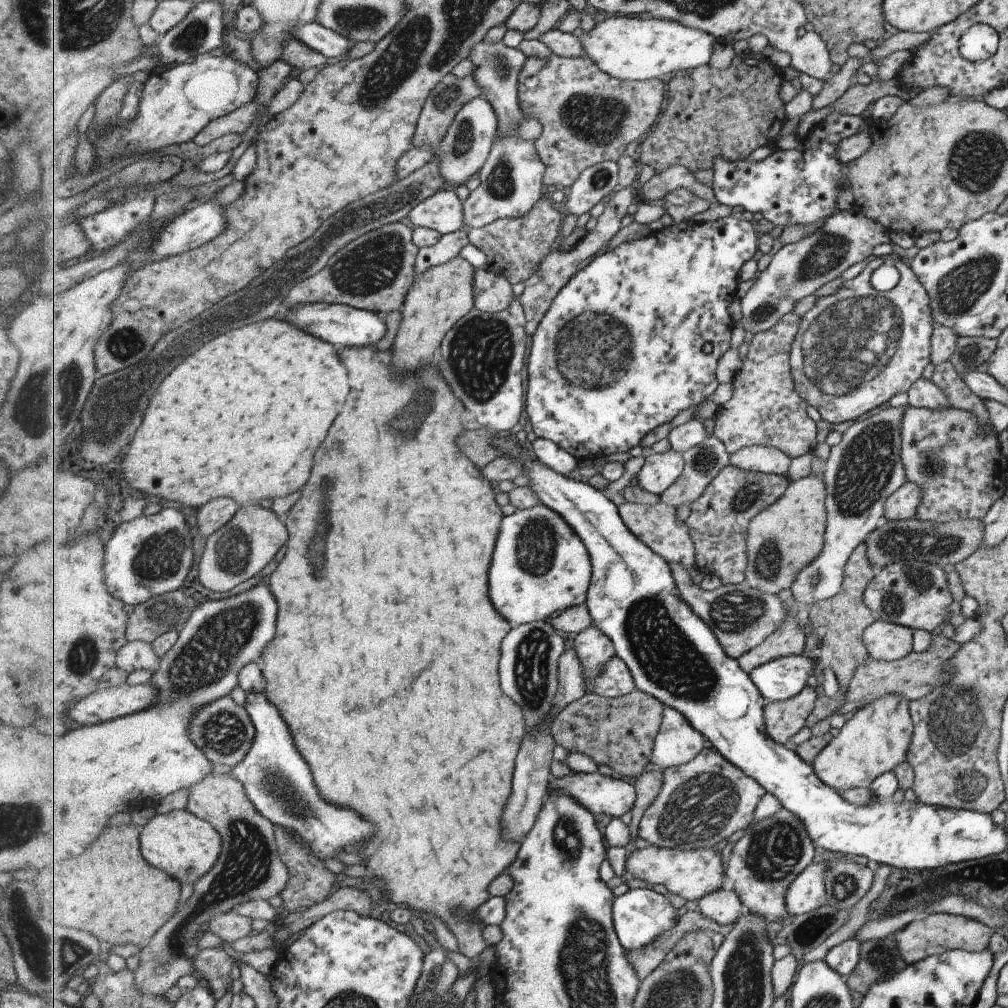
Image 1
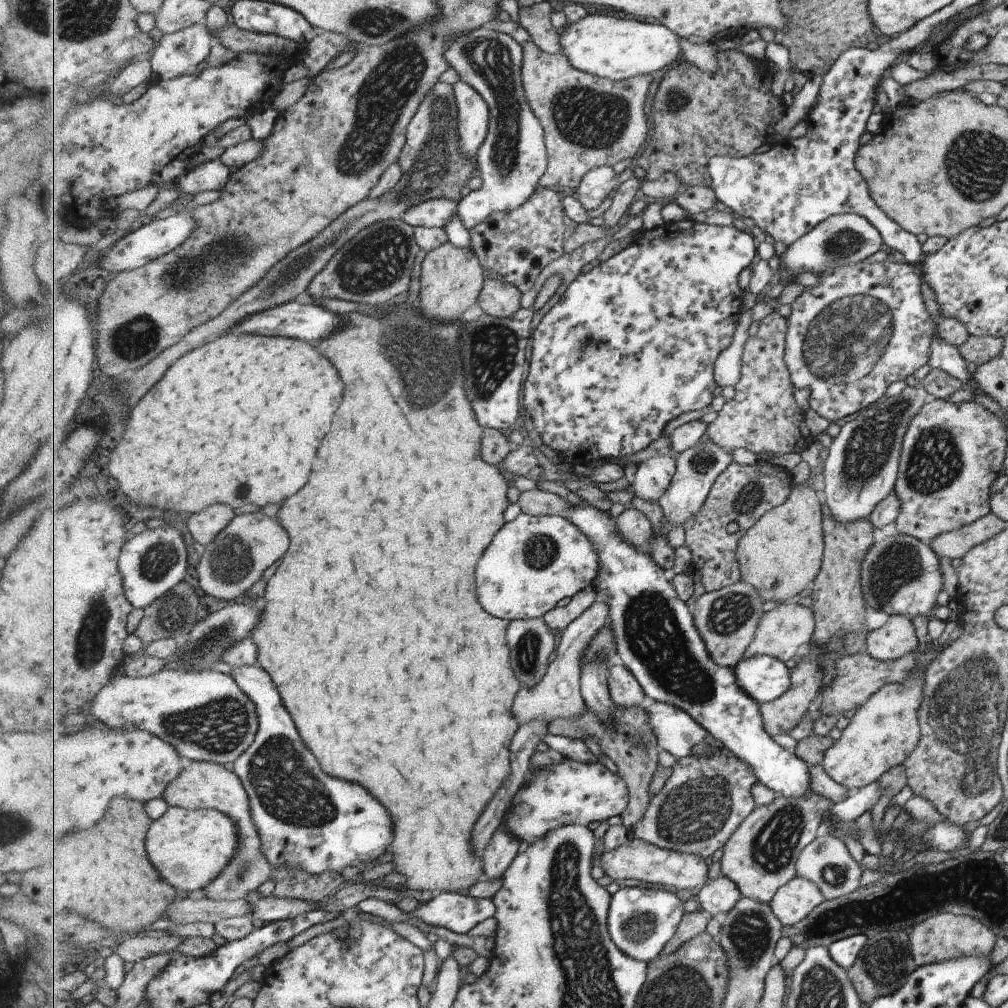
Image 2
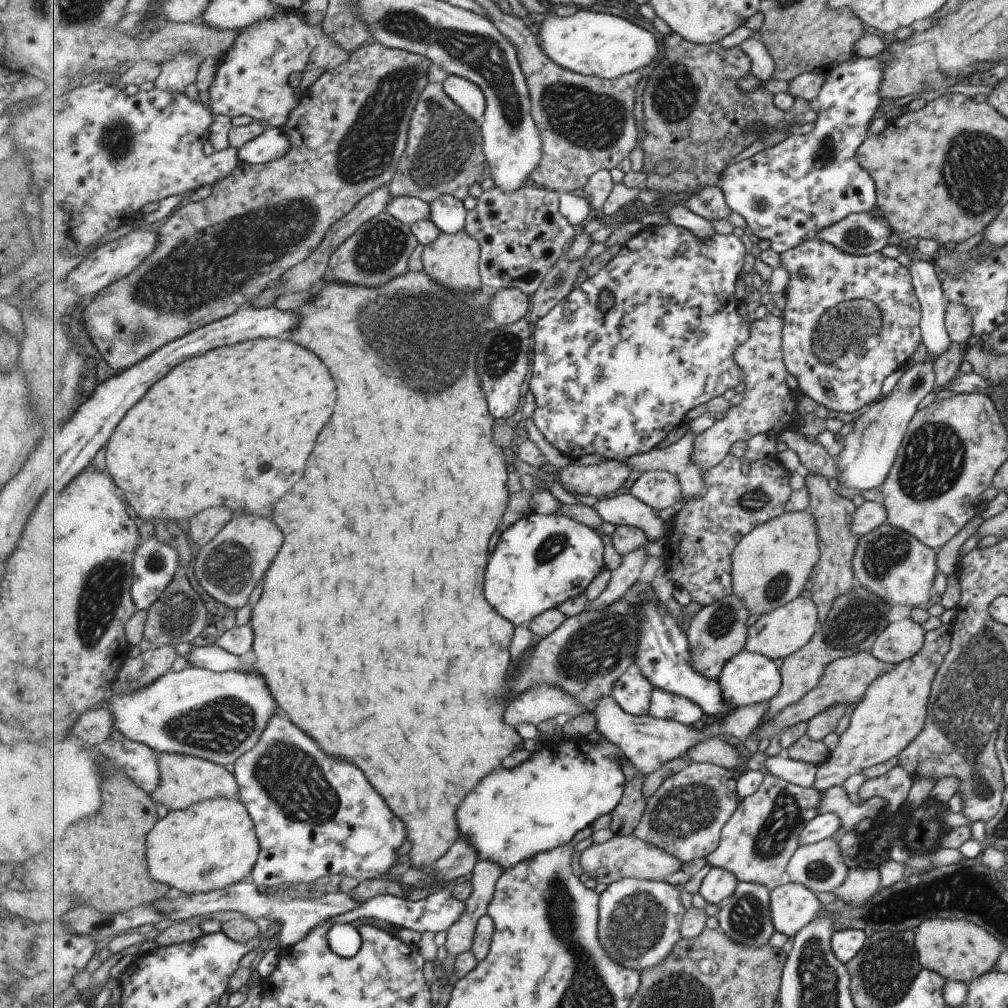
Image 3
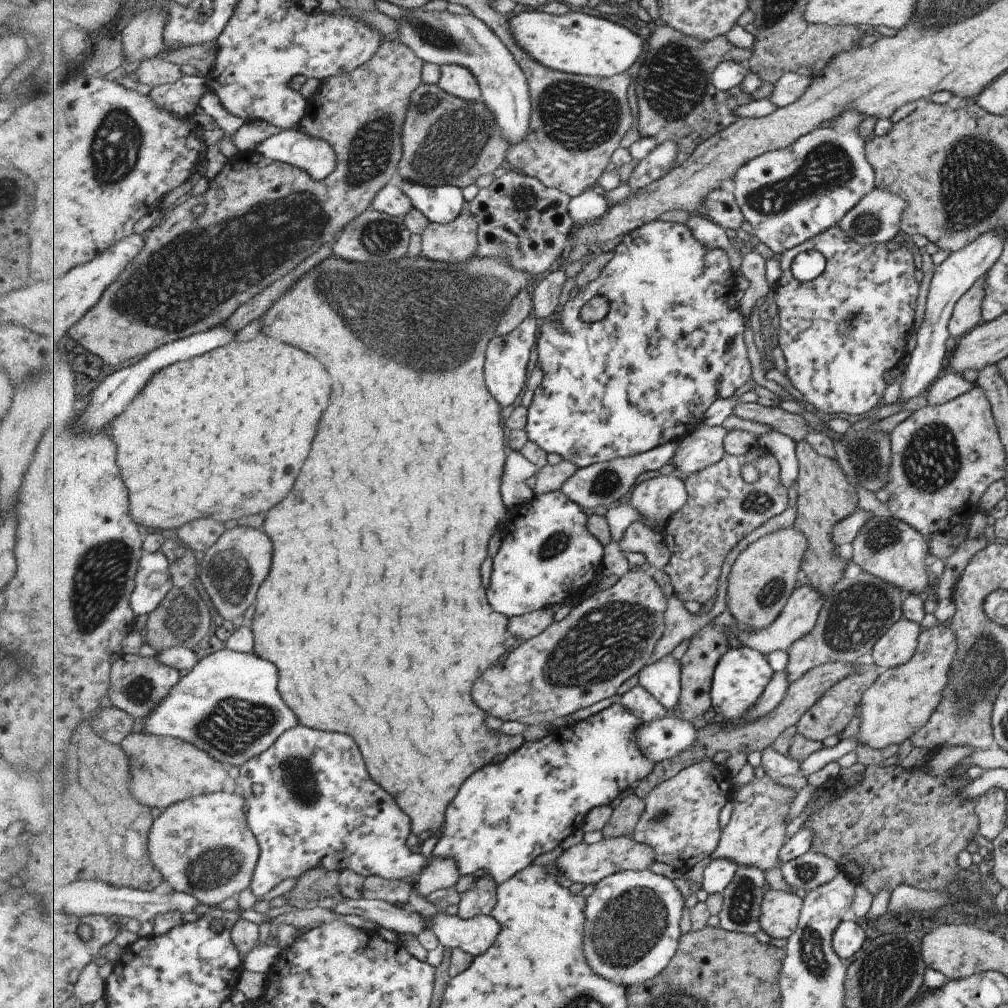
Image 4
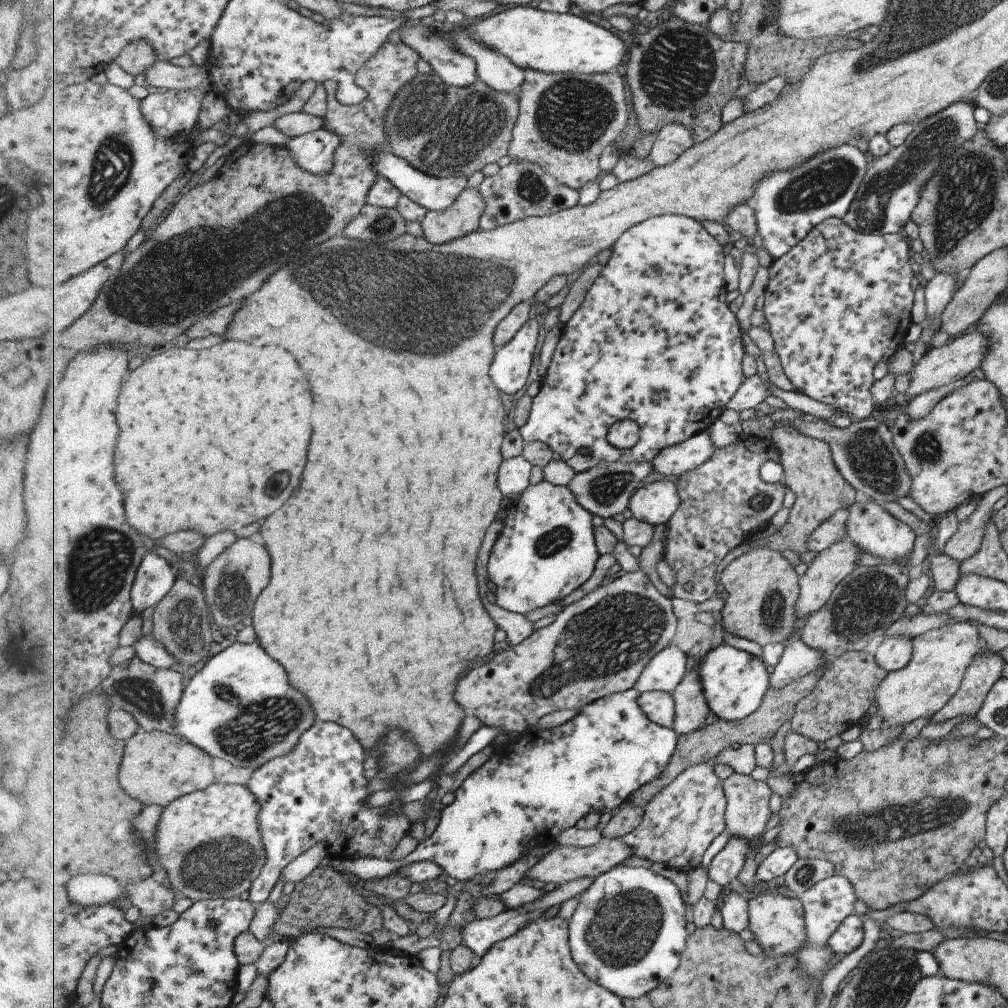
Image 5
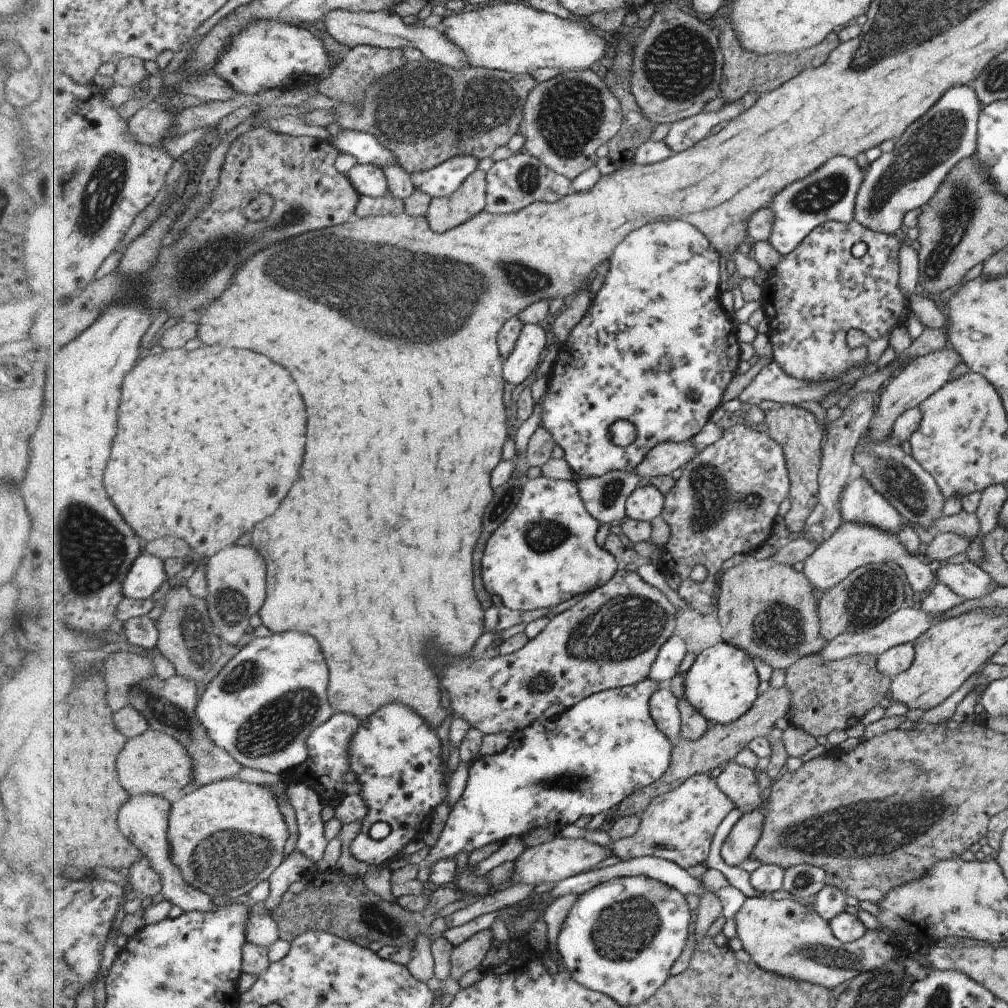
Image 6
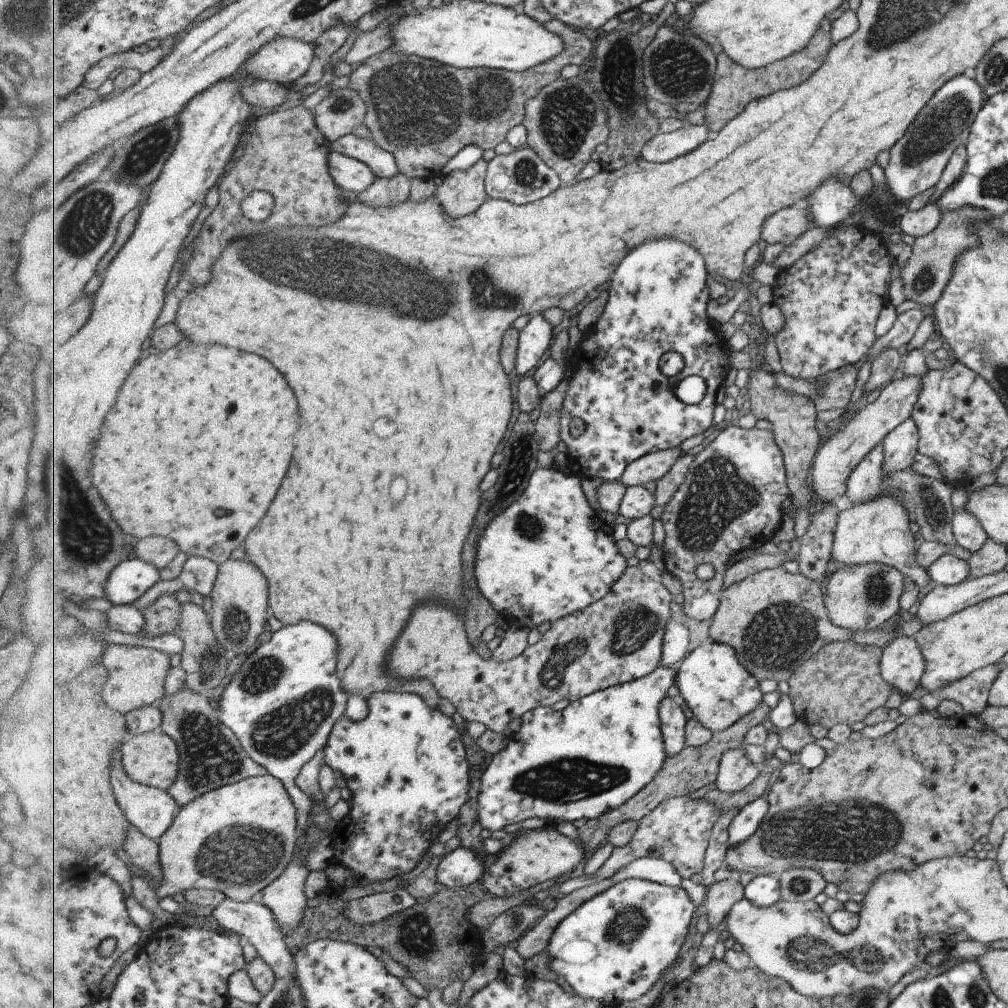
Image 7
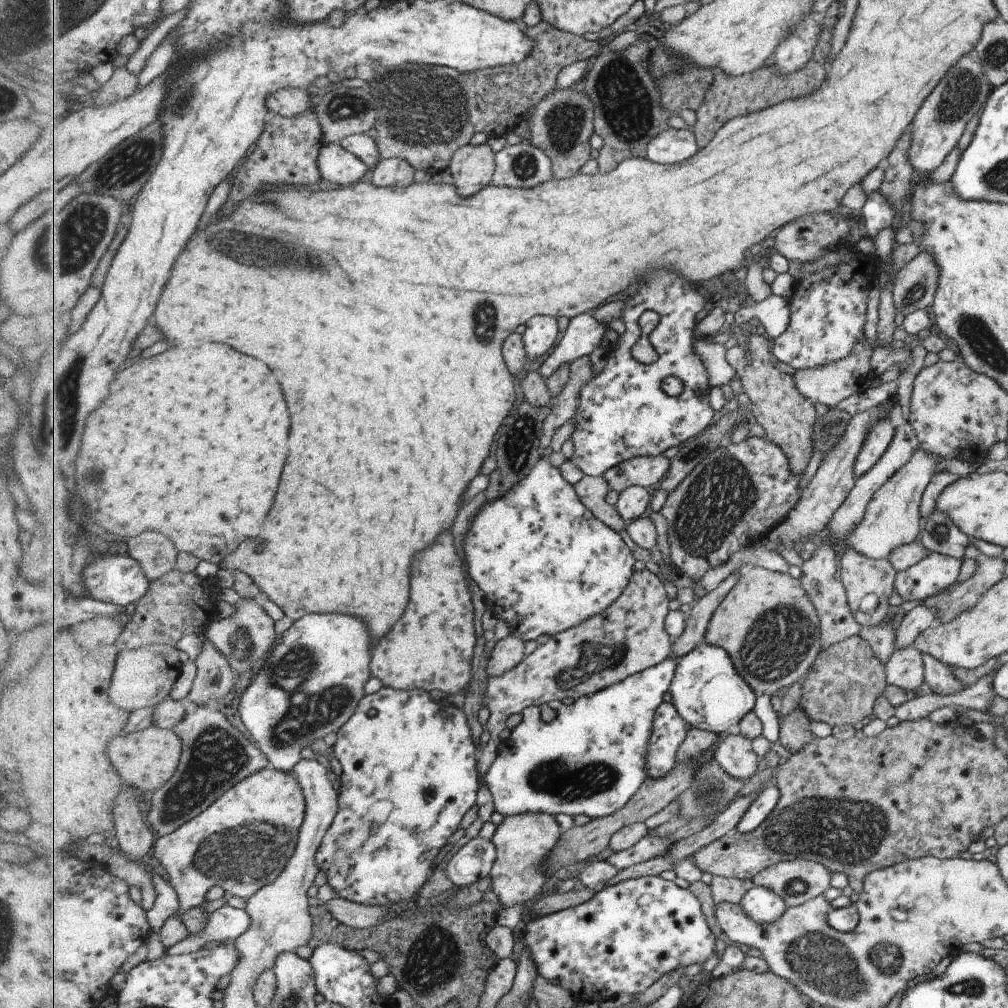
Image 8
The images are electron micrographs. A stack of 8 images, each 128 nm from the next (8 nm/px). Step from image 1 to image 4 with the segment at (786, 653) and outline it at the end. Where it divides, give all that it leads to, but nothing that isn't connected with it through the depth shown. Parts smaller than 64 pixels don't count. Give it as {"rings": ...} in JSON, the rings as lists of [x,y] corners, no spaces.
{"rings":[[[805,584],[799,586],[791,599],[787,602],[786,608],[783,608],[783,612],[777,616],[777,620],[769,626],[769,628],[763,628],[763,630],[751,630],[751,632],[745,632],[745,630],[735,630],[737,638],[741,641],[745,647],[750,647],[765,655],[775,650],[783,650],[789,652],[794,646],[795,642],[799,642],[803,636],[809,636],[811,628],[814,628],[818,620],[818,613],[822,608],[824,598],[821,598],[821,594],[811,588],[811,584]]]}

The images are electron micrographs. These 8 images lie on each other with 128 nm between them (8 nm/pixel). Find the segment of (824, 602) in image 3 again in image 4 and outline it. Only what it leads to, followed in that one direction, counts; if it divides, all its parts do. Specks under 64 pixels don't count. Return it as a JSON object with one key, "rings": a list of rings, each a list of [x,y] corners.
{"rings":[[[807,440],[797,443],[797,459],[800,465],[799,479],[797,480],[798,502],[794,528],[805,532],[809,538],[809,548],[803,558],[803,571],[811,588],[815,588],[821,598],[826,599],[833,592],[833,584],[843,576],[847,568],[847,560],[833,553],[837,544],[833,544],[831,531],[835,524],[846,519],[857,507],[858,498],[855,488],[846,480],[845,474],[837,464],[837,460],[827,456],[819,456]]]}

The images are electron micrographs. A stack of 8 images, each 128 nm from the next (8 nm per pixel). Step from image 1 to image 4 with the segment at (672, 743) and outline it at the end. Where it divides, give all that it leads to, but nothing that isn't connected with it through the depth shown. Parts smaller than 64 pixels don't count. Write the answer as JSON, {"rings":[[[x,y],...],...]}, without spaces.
{"rings":[[[670,656],[661,658],[641,670],[638,684],[673,714],[681,702],[681,664]]]}

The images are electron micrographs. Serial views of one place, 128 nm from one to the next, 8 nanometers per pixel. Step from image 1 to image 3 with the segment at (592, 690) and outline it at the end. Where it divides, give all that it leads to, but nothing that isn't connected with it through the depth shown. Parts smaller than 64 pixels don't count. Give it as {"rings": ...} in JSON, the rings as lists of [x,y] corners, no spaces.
{"rings":[[[633,666],[617,682],[613,697],[625,712],[635,716],[649,715],[654,688],[651,682]]]}

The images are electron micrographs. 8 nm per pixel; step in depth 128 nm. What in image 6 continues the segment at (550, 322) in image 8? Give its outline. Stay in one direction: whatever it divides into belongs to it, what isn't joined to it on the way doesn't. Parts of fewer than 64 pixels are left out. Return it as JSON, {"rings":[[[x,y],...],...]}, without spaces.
{"rings":[[[537,323],[524,325],[513,352],[504,361],[504,377],[510,387],[521,384],[537,369],[545,346],[545,328]]]}

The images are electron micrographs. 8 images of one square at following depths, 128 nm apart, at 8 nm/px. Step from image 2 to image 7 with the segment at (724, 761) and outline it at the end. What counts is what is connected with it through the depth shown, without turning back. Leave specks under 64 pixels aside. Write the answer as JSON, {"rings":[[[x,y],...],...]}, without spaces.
{"rings":[[[687,795],[664,800],[661,806],[640,820],[640,827],[635,833],[634,839],[627,846],[615,847],[611,856],[605,860],[603,866],[595,871],[595,874],[586,875],[583,873],[558,885],[552,884],[552,887],[548,889],[552,889],[554,896],[562,898],[581,887],[611,879],[622,868],[645,857],[666,860],[679,871],[681,878],[691,878],[693,874],[699,874],[705,868],[703,860],[705,860],[709,840],[713,836],[715,824],[719,822],[720,814],[721,812],[715,804],[703,802],[701,798],[693,800]]]}

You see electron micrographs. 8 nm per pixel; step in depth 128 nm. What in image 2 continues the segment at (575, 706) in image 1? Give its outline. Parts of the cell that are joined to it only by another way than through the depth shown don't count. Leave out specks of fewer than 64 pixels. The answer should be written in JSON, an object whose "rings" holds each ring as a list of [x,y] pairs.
{"rings":[[[618,705],[615,708],[617,708],[617,712],[615,712],[615,720],[611,726],[603,724],[603,720],[599,716],[595,716],[591,712],[591,708],[587,707],[585,714],[581,714],[579,718],[557,718],[553,720],[548,724],[549,730],[547,732],[550,735],[567,737],[569,740],[578,739],[584,742],[587,736],[597,740],[597,744],[601,746],[601,752],[615,763],[618,772],[626,780],[627,787],[630,789],[630,804],[621,817],[622,824],[632,832],[637,822],[644,820],[643,816],[649,809],[652,800],[650,787],[655,772],[659,770],[661,749],[658,746],[655,728],[651,726],[651,720],[649,720],[651,716],[649,716],[647,708],[643,709],[640,706],[623,708],[623,706]]]}

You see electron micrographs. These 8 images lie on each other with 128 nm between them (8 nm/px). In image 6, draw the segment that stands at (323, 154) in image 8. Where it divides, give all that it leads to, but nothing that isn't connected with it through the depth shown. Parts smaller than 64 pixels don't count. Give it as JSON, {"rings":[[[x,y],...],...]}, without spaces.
{"rings":[[[356,162],[346,173],[361,195],[380,197],[389,192],[389,181],[381,168]]]}

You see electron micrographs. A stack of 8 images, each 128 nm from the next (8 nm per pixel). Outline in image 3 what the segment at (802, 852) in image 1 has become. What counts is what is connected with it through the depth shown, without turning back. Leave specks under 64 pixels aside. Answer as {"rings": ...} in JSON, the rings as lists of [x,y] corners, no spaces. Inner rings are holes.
{"rings":[[[897,763],[884,775],[873,779],[866,779],[857,789],[859,798],[867,801],[872,796],[879,796],[887,800],[890,814],[897,815],[905,806],[907,794],[912,786],[912,780]],[[767,773],[764,783],[754,795],[745,797],[722,830],[722,840],[715,852],[707,857],[710,866],[733,872],[738,882],[761,884],[782,883],[787,868],[798,851],[799,836],[817,816],[821,791],[804,788]]]}

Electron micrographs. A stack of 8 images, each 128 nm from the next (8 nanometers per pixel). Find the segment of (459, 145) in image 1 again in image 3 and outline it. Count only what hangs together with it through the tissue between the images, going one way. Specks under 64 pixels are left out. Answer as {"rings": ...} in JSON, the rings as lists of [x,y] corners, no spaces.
{"rings":[[[451,74],[444,83],[446,94],[463,110],[469,118],[482,123],[484,120],[487,102],[483,90],[461,76]]]}

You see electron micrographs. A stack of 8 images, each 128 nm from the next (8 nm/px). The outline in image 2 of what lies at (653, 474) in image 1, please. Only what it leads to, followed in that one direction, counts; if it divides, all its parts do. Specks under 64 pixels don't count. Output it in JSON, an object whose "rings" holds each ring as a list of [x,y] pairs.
{"rings":[[[673,454],[656,456],[637,465],[637,468],[631,485],[634,496],[646,502],[659,502],[674,483],[674,477],[678,473],[678,460]]]}

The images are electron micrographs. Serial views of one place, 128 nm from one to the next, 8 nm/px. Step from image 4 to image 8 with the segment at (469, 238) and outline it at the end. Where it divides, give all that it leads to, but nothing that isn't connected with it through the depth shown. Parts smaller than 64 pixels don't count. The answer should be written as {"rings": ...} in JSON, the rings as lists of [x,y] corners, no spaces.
{"rings":[[[469,143],[456,152],[449,170],[462,197],[472,197],[492,184],[497,168],[496,156],[487,143]]]}

